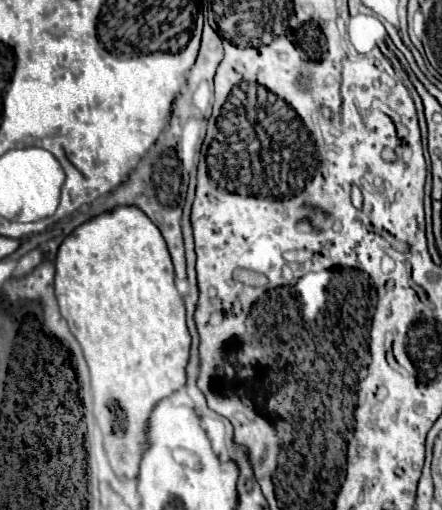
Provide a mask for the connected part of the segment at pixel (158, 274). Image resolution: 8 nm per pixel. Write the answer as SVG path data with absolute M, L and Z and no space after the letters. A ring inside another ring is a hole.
M120 206L78 226L58 248L56 254L56 298L72 334L84 350L94 392L94 416L104 432L106 454L118 478L138 478L138 464L148 448L146 430L154 406L186 386L186 366L190 360L190 332L186 326L184 300L174 286L174 266L160 230L140 212L140 208ZM112 400L122 406L126 416L112 420Z

